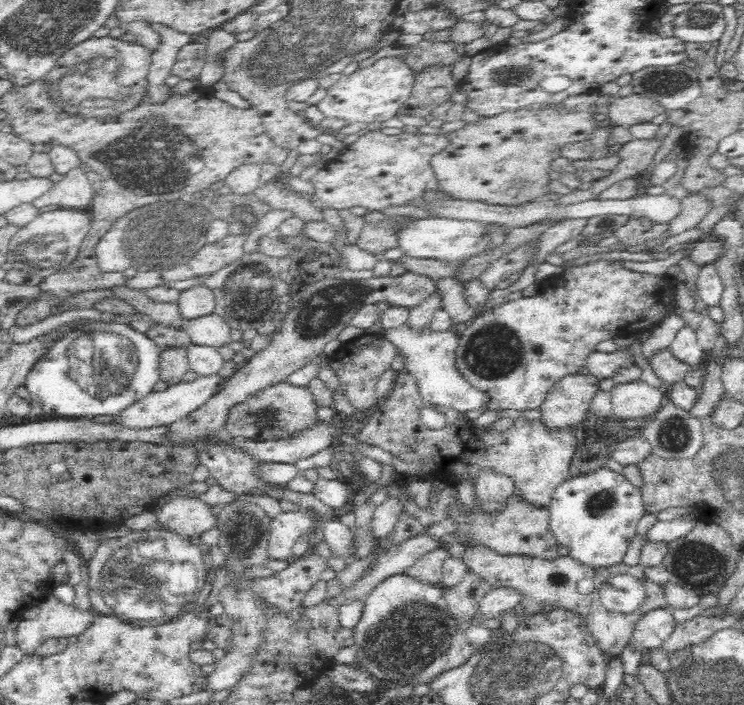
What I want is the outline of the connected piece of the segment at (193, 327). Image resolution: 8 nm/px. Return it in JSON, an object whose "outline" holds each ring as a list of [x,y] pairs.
{"outline":[[[215,313],[186,321],[183,329],[188,333],[191,342],[198,346],[211,346],[218,349],[232,342],[231,328]]]}

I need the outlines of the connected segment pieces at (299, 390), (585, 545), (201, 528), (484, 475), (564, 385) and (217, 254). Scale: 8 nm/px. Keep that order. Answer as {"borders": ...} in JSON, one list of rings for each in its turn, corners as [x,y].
{"borders":[[[[285,380],[274,383],[245,398],[229,408],[225,429],[229,436],[244,437],[256,441],[287,440],[294,433],[310,429],[318,422],[315,399],[308,387],[294,386]]],[[[598,466],[597,468],[590,470],[590,473],[588,474],[571,477],[566,482],[560,484],[560,486],[557,486],[554,494],[552,494],[552,501],[549,503],[547,509],[549,510],[549,530],[555,537],[558,545],[565,546],[570,551],[569,556],[572,559],[577,560],[578,563],[591,567],[592,569],[612,567],[616,564],[623,563],[625,553],[628,551],[634,536],[636,536],[638,522],[646,514],[646,511],[643,508],[643,496],[641,493],[641,488],[632,485],[632,482],[625,479],[622,474],[612,471],[606,466]]],[[[174,497],[162,507],[153,508],[160,528],[196,541],[200,535],[216,527],[217,515],[206,503],[188,497]]],[[[484,469],[475,480],[475,500],[479,510],[487,514],[502,514],[504,506],[508,506],[508,498],[514,490],[510,477]]],[[[569,374],[548,390],[540,405],[541,421],[547,427],[573,428],[590,410],[592,399],[599,389],[596,376]]],[[[228,234],[226,238],[222,238],[222,240],[214,242],[214,244],[206,244],[192,258],[190,264],[166,270],[166,272],[162,272],[160,278],[166,280],[166,282],[176,282],[176,280],[186,280],[186,278],[200,276],[200,274],[214,274],[214,272],[238,260],[244,254],[245,239],[246,236]]]]}

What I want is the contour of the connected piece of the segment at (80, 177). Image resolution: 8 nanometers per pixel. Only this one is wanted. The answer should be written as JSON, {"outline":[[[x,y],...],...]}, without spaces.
{"outline":[[[74,168],[60,182],[53,184],[40,198],[31,202],[34,208],[42,206],[57,206],[58,209],[74,209],[82,211],[94,198],[93,190],[87,172],[82,168]]]}

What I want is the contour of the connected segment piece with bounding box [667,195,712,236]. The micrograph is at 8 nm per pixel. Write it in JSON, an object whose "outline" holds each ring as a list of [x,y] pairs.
{"outline":[[[687,196],[680,200],[680,212],[667,225],[669,236],[690,230],[706,216],[712,208],[709,196]]]}

